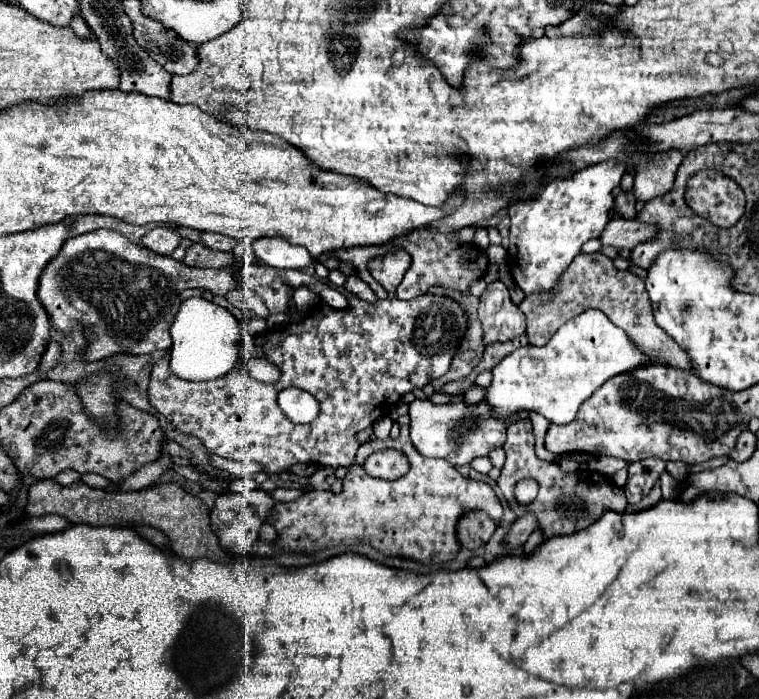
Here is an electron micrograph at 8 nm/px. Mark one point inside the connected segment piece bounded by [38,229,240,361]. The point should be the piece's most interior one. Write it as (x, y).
(129, 294)

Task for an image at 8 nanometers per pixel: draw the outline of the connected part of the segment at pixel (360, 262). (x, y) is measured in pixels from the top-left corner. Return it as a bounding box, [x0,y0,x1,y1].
[336,245,388,299]

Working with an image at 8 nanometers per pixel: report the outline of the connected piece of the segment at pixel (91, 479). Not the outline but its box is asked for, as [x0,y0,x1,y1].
[82,473,108,489]

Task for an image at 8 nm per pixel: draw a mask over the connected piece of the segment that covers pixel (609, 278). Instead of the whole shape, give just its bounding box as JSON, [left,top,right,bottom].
[520,253,694,373]

